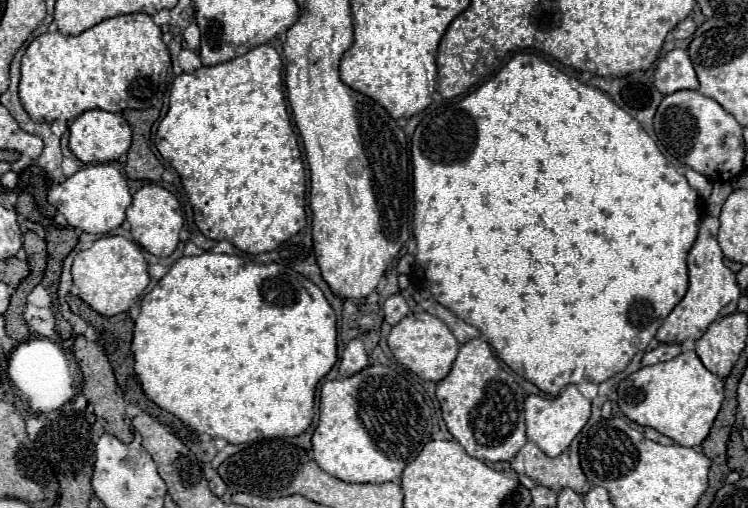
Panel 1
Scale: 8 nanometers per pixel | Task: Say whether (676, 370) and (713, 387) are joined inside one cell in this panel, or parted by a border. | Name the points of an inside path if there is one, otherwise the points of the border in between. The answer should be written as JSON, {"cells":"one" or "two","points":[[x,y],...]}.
{"cells":"one","points":[[704,386]]}

